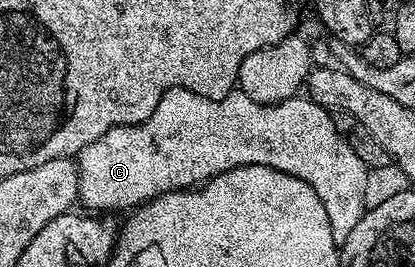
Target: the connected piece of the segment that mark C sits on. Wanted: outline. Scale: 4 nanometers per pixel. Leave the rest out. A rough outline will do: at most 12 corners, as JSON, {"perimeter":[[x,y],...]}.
{"perimeter":[[170,88],[79,151],[99,214],[237,166],[309,182],[342,246],[368,167],[328,109]]}

